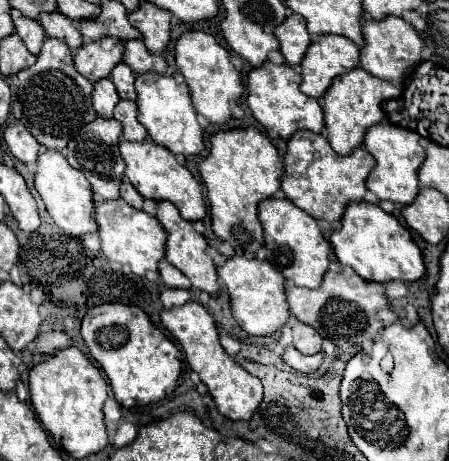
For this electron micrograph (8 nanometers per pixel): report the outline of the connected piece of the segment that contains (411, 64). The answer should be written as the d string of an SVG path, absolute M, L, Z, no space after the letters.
M387 16L383 22L363 18L361 24L363 24L365 46L361 50L359 66L363 66L369 74L389 80L389 82L399 82L399 80L405 80L405 76L409 76L417 64L421 64L423 42L417 34L417 30L411 24L407 24L403 18Z

